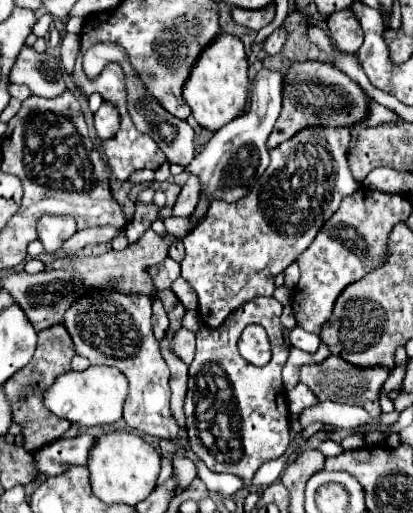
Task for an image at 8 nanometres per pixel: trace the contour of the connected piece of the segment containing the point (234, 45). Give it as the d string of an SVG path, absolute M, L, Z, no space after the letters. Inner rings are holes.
M218 33L194 61L184 81L182 97L190 105L194 119L210 131L220 129L240 115L248 99L248 57L242 41L230 33Z

